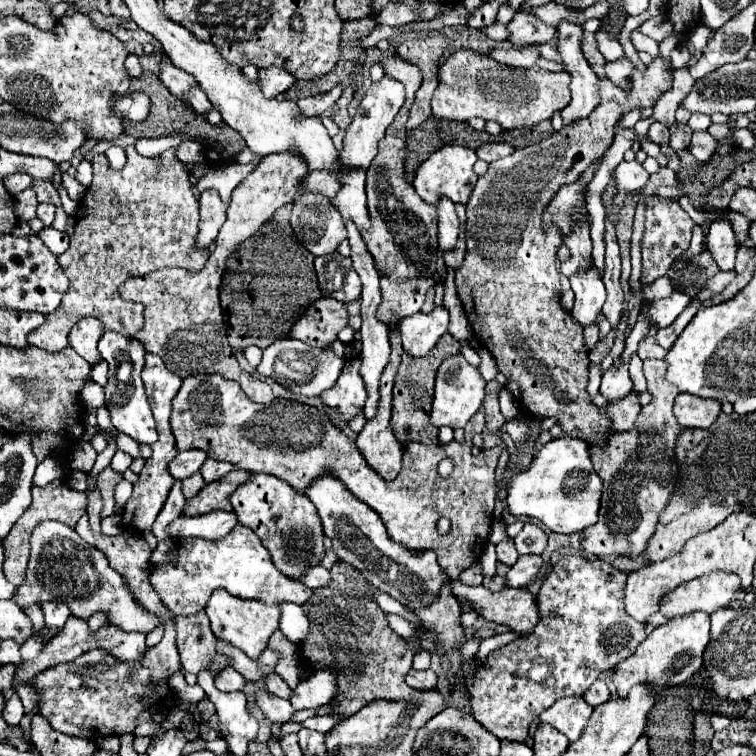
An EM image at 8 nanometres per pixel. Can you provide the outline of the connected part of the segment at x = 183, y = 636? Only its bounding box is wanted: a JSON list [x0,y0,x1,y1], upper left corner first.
[174,612,232,678]

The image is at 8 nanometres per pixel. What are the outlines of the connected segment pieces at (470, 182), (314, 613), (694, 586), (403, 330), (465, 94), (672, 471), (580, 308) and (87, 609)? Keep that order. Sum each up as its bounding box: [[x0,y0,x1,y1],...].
[[414,146,478,204],[300,562,414,716],[660,572,740,618],[398,306,448,358],[432,50,570,130],[580,359,678,556],[570,266,606,328],[16,522,162,632]]

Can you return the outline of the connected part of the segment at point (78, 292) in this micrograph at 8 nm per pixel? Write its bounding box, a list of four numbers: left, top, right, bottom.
[28,146,210,352]

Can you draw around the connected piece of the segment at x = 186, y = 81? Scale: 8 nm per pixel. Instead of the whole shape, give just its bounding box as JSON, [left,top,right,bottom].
[158,58,196,98]

